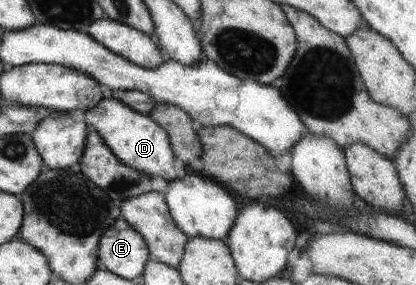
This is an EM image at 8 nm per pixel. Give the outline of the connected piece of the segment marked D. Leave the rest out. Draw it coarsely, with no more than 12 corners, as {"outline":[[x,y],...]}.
{"outline":[[103,98],[88,125],[127,167],[178,177],[170,136],[151,115]]}

